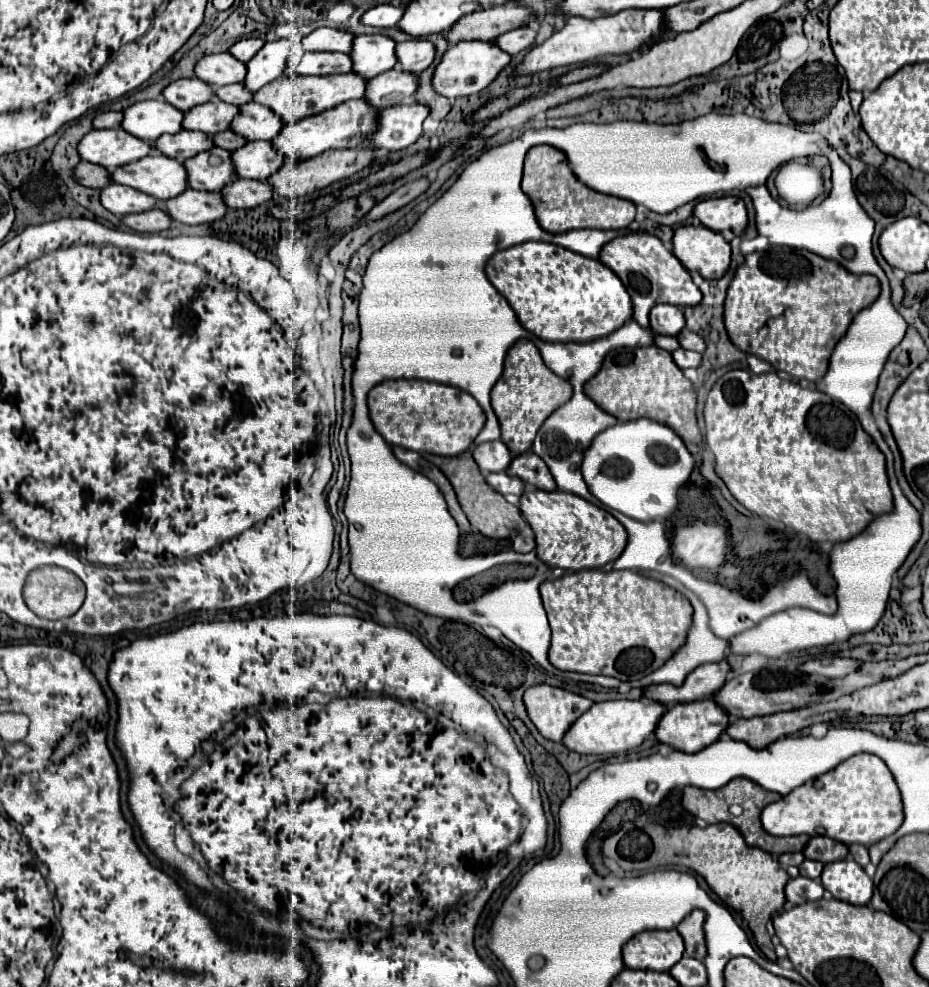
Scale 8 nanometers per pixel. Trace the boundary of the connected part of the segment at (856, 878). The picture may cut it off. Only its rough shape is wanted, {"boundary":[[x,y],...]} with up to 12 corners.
{"boundary":[[850,857],[826,863],[822,885],[832,897],[868,905],[872,879]]}

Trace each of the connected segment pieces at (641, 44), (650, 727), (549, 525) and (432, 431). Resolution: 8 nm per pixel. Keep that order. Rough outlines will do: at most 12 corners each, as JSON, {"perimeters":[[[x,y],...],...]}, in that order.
{"perimeters":[[[664,9],[570,17],[528,51],[528,75],[666,37]],[[594,703],[564,737],[570,751],[614,755],[642,745],[666,705]],[[572,493],[520,497],[536,555],[600,569],[628,543],[616,517]],[[396,379],[368,393],[386,443],[444,457],[486,421],[452,385]]]}

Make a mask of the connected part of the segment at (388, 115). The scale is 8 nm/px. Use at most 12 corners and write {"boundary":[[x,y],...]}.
{"boundary":[[394,105],[380,111],[372,135],[378,149],[398,151],[418,141],[430,107]]}

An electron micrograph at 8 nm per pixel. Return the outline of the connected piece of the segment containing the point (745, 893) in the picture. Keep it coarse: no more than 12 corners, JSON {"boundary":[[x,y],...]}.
{"boundary":[[626,823],[602,853],[624,871],[680,865],[738,911],[776,961],[766,923],[788,873],[730,823]]}

